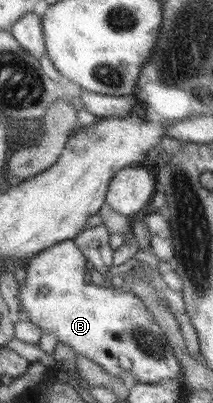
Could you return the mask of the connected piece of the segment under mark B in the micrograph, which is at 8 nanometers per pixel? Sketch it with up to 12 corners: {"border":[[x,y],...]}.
{"border":[[72,240],[25,261],[23,319],[114,379],[180,377],[124,287],[84,284]]}

